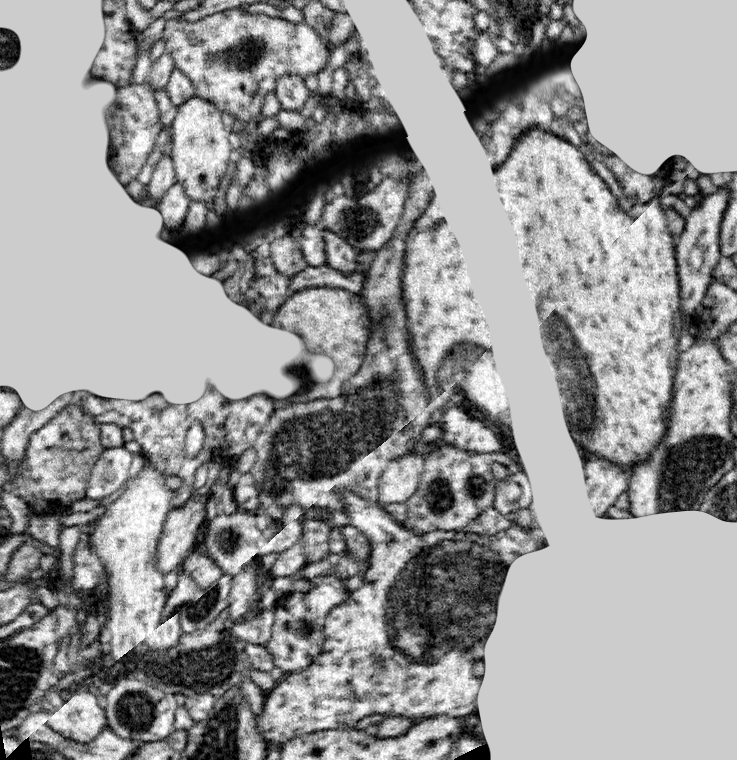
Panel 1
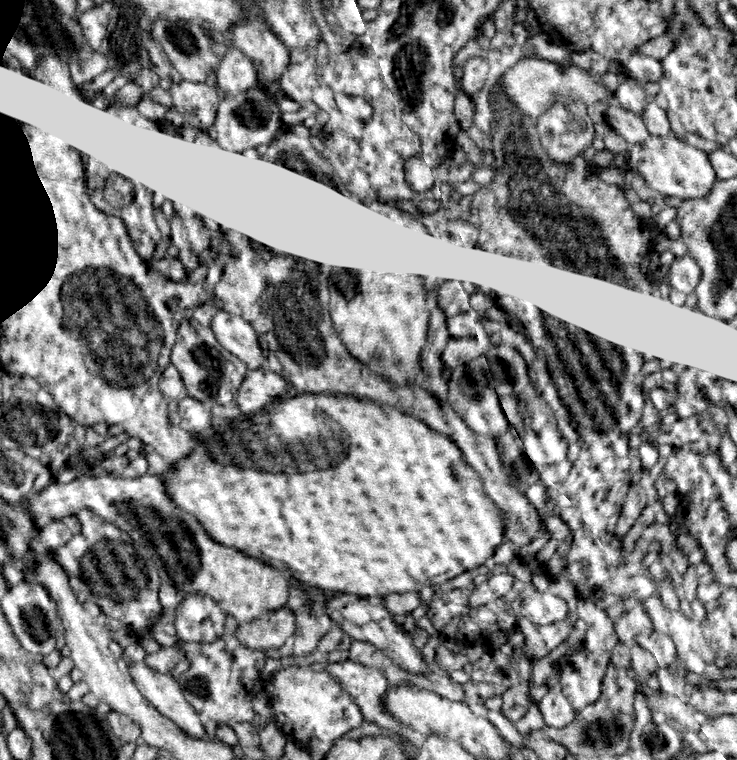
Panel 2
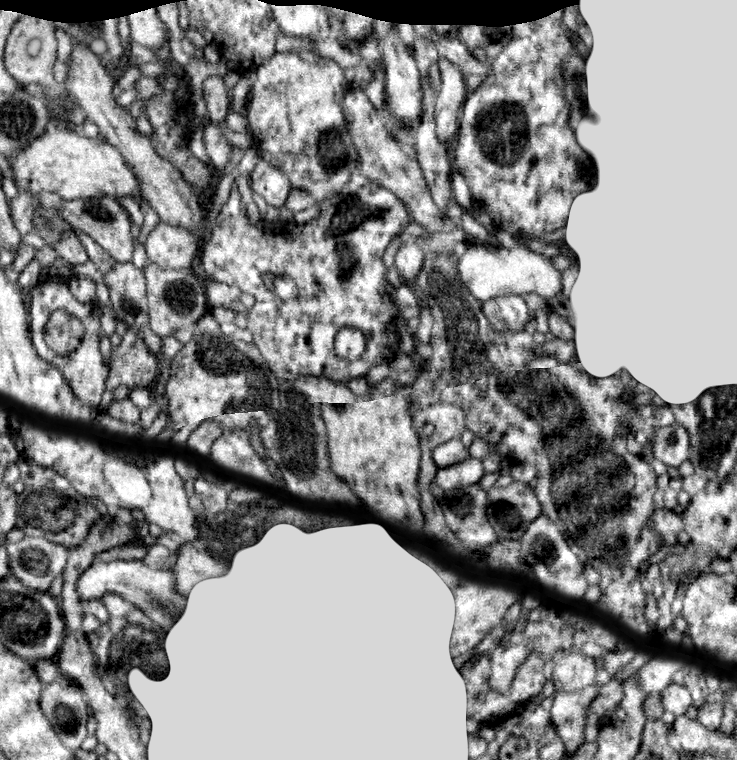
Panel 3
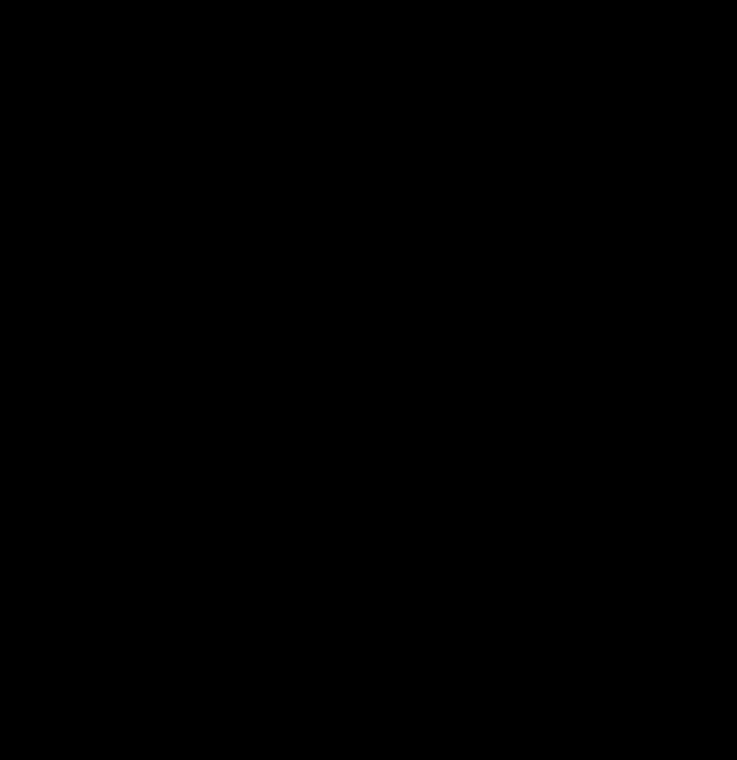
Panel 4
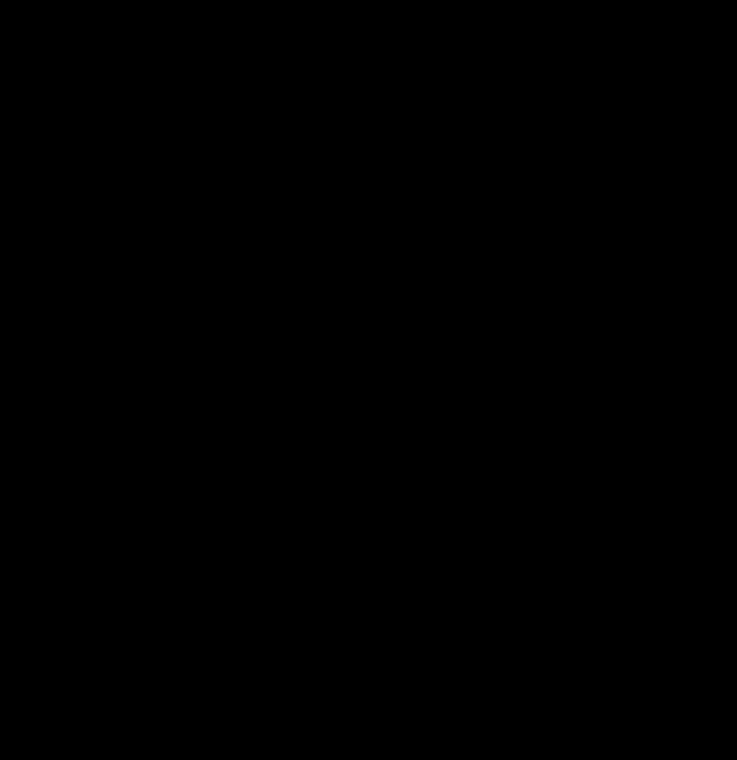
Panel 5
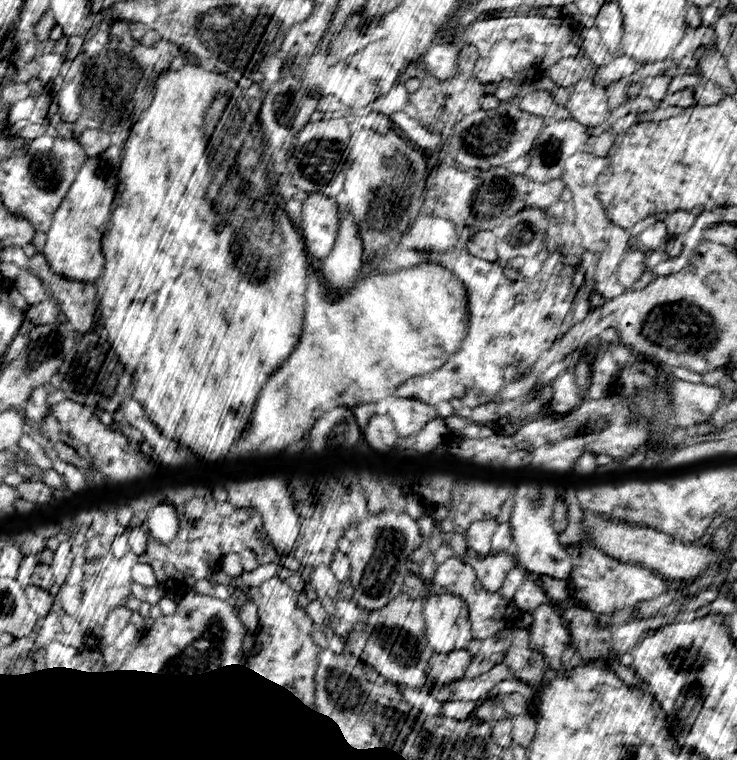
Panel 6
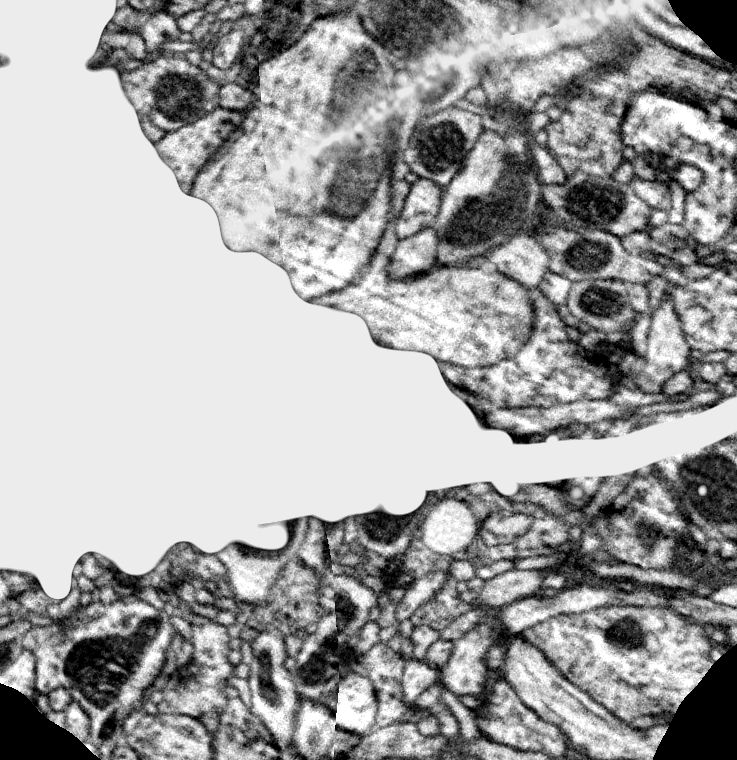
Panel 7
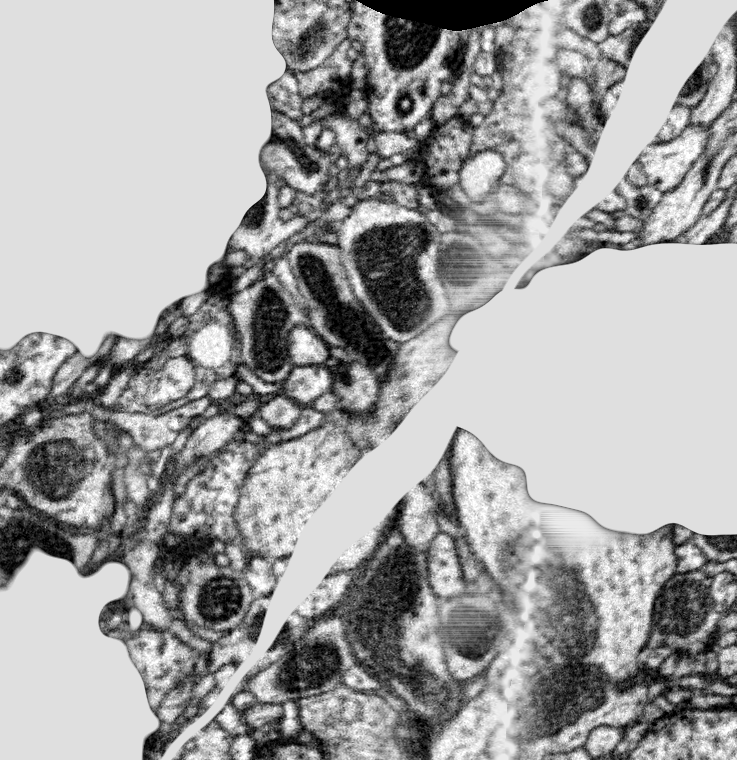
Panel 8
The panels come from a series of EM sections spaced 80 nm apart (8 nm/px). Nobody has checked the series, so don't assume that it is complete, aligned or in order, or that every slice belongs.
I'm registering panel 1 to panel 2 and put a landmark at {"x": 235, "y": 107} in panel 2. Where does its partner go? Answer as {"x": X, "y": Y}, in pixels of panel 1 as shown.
{"x": 224, "y": 558}

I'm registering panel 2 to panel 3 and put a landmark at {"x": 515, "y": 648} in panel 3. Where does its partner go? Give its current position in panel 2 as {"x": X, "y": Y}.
{"x": 489, "y": 584}

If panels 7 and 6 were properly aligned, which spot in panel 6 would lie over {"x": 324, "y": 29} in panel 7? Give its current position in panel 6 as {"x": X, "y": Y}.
{"x": 166, "y": 76}

